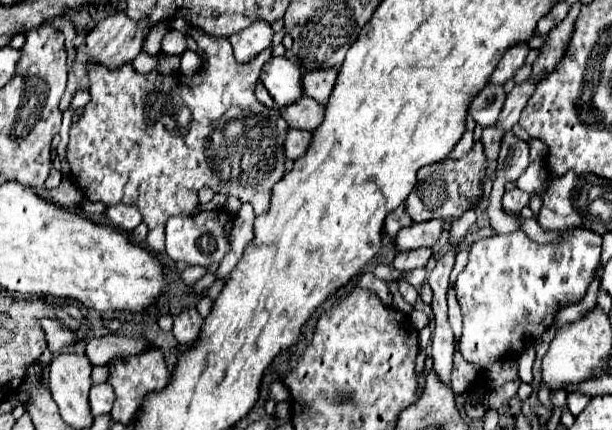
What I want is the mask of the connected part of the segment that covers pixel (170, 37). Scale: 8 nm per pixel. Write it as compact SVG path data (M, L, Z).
M169 30L163 40L161 40L161 52L165 54L183 54L187 50L187 44L185 44L185 34L179 32L179 30Z

